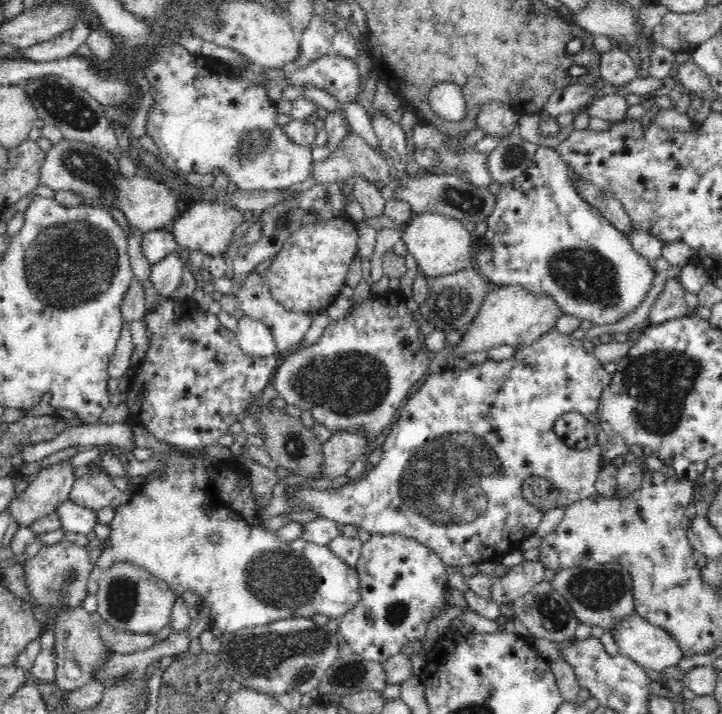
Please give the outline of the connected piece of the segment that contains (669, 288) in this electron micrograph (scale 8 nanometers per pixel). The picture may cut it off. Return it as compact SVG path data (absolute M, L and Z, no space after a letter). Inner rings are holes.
M668 278L659 294L657 303L653 305L649 314L649 322L658 324L675 318L688 316L686 291L678 278Z

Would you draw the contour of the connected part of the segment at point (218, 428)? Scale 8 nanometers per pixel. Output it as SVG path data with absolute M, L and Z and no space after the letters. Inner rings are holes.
M132 228L129 234L129 263L133 276L142 281L145 290L146 310L143 322L148 335L148 349L141 363L134 369L130 380L126 401L123 402L129 411L129 422L146 428L160 442L166 442L176 449L192 451L200 447L214 445L228 428L236 421L236 417L250 408L253 400L263 394L264 389L271 383L276 370L277 356L256 357L244 355L236 341L235 331L220 325L217 315L204 311L194 302L194 320L188 319L182 301L174 302L173 298L158 293L152 284L152 263L148 261L142 249L144 233Z

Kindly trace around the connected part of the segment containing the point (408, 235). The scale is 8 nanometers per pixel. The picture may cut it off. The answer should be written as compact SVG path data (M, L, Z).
M443 214L413 215L404 228L403 242L407 252L416 258L419 272L423 275L439 277L455 273L470 264L470 247L476 242L473 234L468 233L462 221Z

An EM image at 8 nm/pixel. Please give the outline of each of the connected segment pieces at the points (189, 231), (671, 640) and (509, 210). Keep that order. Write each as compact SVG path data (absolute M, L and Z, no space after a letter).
M196 201L175 218L167 229L173 234L180 250L188 248L192 252L200 250L206 256L217 255L222 254L223 250L230 246L232 231L246 218L248 215L230 204Z
M638 615L624 619L614 630L620 652L645 669L664 670L676 667L685 656L680 643L664 629Z
M539 146L535 152L534 158L530 166L515 179L502 183L499 193L496 196L496 204L493 213L487 220L489 229L483 236L484 242L488 244L489 249L479 251L477 254L477 269L488 279L492 287L497 286L519 286L527 290L530 294L542 295L551 298L558 306L562 316L574 316L581 320L592 322L592 326L612 326L616 322L622 322L624 318L628 318L630 314L636 312L636 308L648 298L650 290L652 290L652 282L656 269L651 261L636 252L622 231L618 230L609 220L606 220L594 206L590 206L576 192L574 186L571 185L569 179L569 168L566 159L562 157L562 153L558 151L558 147Z

